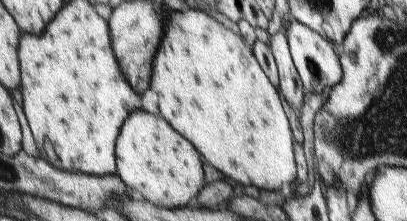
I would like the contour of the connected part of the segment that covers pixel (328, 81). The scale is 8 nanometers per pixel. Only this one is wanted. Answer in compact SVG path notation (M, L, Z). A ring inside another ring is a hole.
M295 19L286 23L286 35L289 52L303 88L306 90L305 93L322 95L342 80L342 68L339 58L334 52L333 45L327 39Z

